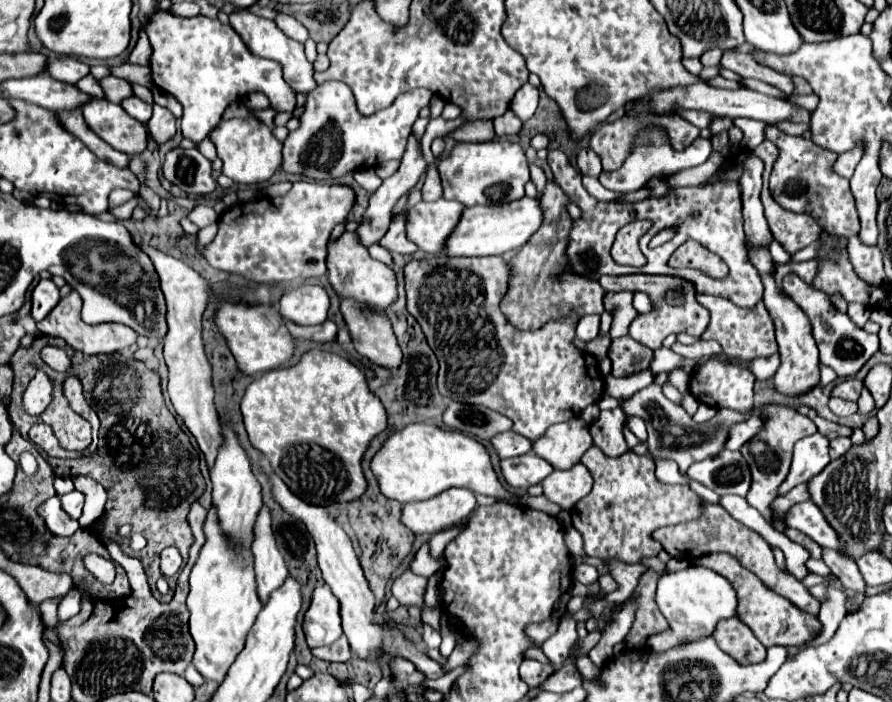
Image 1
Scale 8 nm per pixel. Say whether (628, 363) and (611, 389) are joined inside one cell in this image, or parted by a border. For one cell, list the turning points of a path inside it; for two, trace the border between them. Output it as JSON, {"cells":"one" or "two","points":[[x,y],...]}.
{"cells":"two","points":[[611,374],[614,377],[619,378],[628,377],[628,375],[633,375],[634,373],[640,373],[640,371],[647,371],[648,369],[650,369]]}

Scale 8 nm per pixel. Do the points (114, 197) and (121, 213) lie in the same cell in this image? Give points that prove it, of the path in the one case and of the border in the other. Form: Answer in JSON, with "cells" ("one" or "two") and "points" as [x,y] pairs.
{"cells":"two","points":[[109,208],[119,207],[120,205],[122,205],[122,203],[132,200],[136,197]]}

